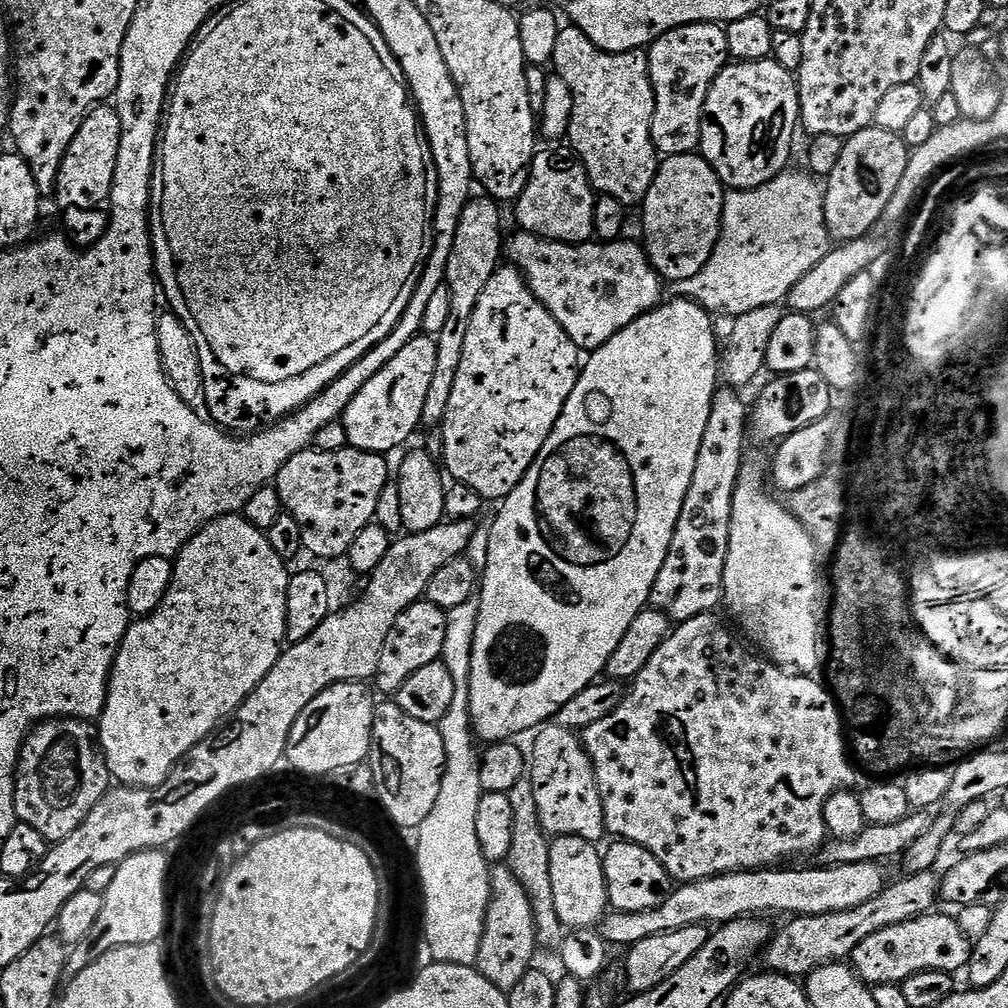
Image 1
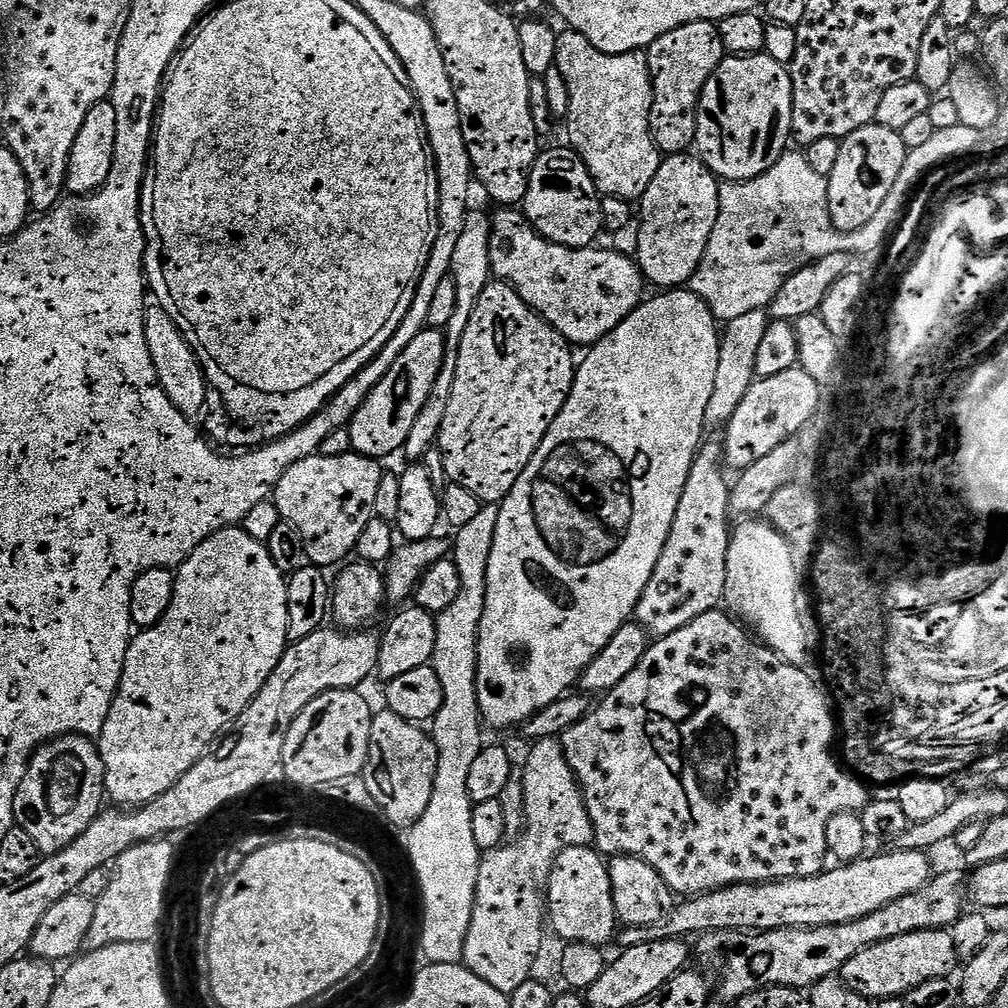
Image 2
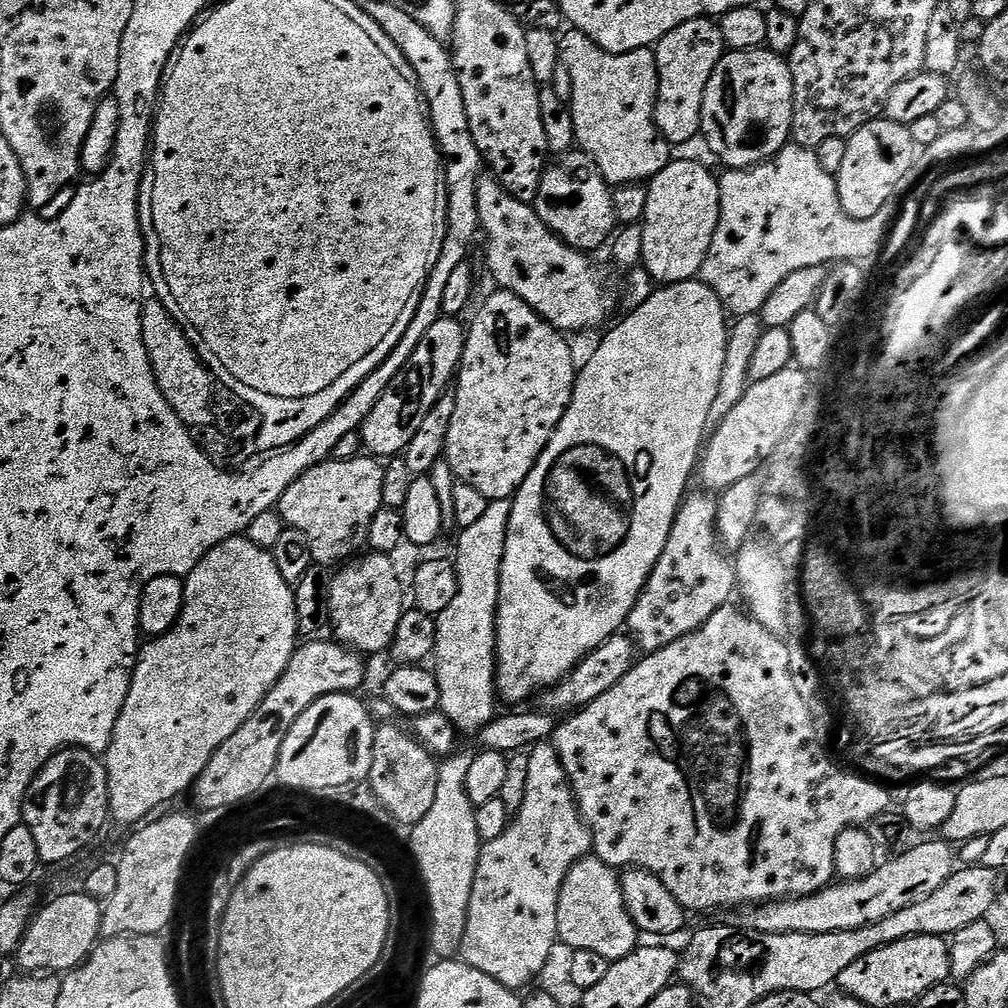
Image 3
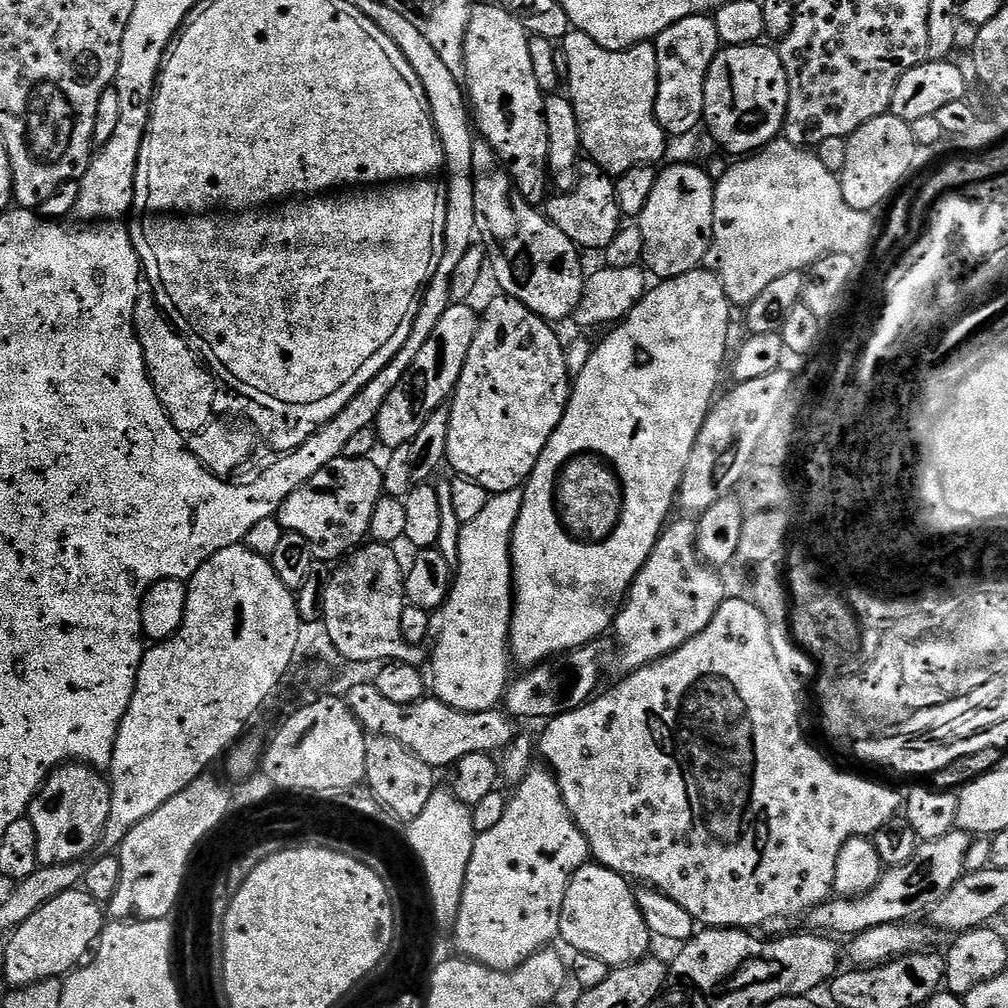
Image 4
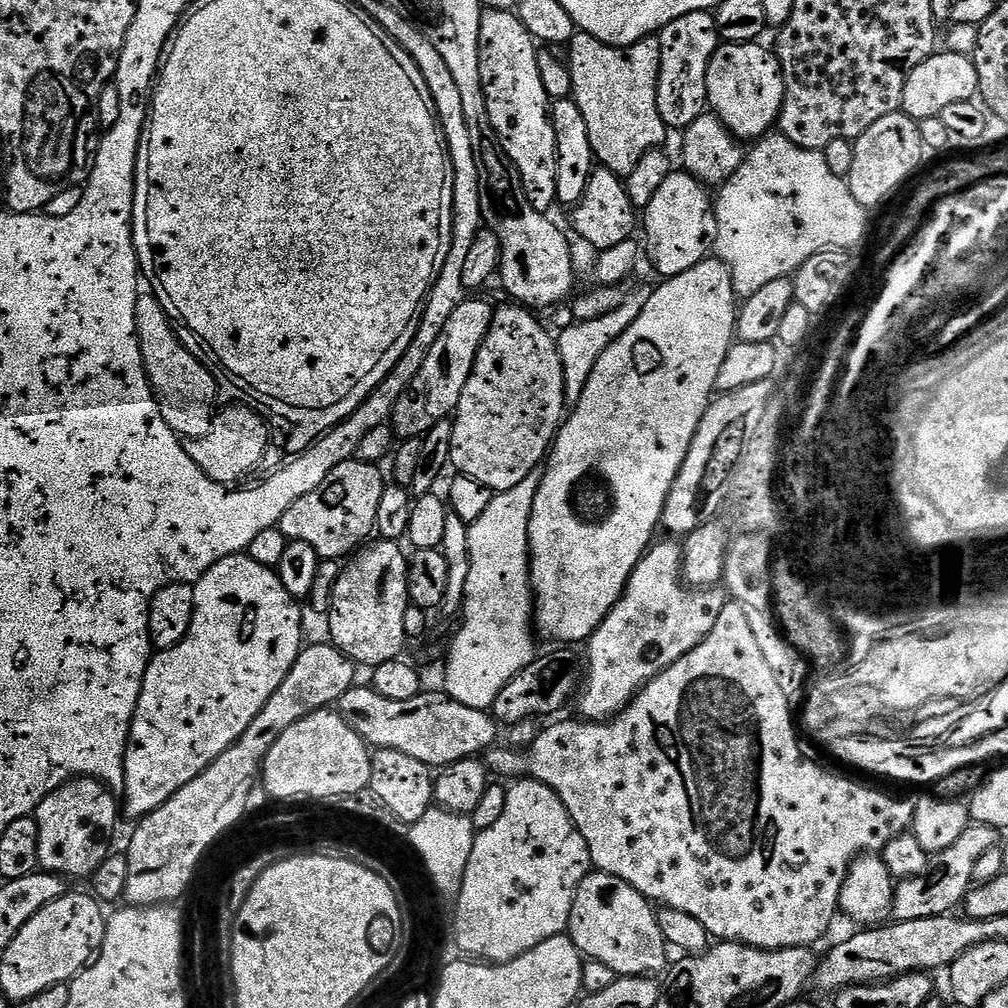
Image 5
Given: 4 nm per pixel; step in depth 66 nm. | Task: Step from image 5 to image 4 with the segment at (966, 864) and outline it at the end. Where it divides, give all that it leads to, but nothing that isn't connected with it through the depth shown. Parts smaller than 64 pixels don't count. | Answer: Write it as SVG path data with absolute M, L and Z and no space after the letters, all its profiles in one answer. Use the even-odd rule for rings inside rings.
M953 830L947 832L942 838L937 840L923 841L913 851L912 859L904 864L898 864L889 867L887 871L880 877L879 883L876 884L874 890L870 890L865 896L853 896L851 898L829 898L823 904L818 905L814 911L810 913L810 921L812 920L813 929L828 930L824 928L833 928L836 932L841 932L844 938L851 938L870 930L874 926L882 926L883 924L899 924L901 922L911 921L913 918L920 918L923 914L931 913L932 907L938 902L942 902L942 898L946 898L946 894L950 894L950 890L954 890L954 886L964 875L966 875L964 867L966 866L966 852L970 850L973 837L967 832Z

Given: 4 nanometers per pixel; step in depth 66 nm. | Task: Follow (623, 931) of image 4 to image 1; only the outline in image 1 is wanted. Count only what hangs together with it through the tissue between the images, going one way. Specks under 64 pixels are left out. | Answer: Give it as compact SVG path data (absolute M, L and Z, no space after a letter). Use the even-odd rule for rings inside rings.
M558 836L550 843L549 862L551 889L554 890L554 907L561 925L568 930L595 929L610 912L601 849L586 838Z

